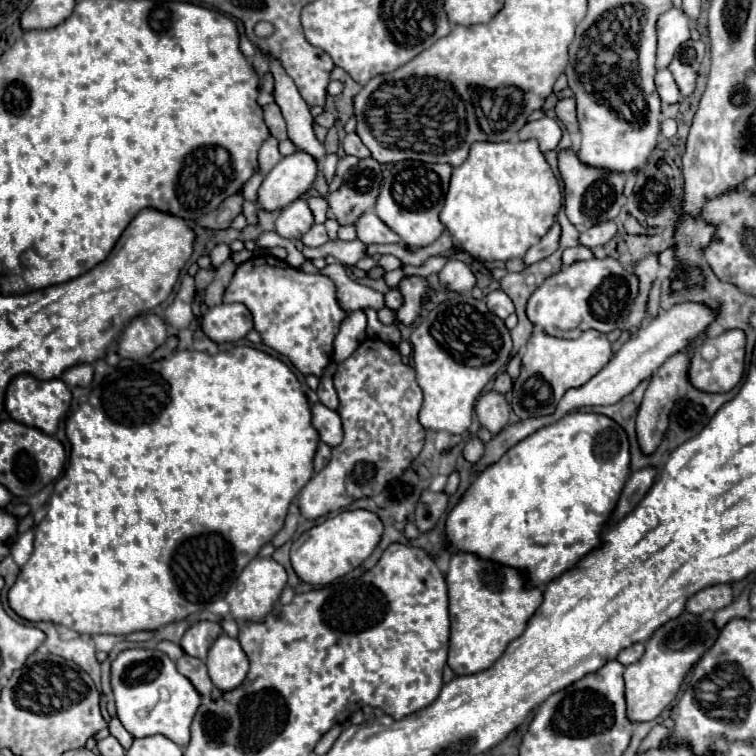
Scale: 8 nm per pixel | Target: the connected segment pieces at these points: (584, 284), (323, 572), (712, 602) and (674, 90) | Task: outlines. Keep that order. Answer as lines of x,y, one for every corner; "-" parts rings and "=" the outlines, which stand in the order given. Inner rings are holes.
589,259
563,267
559,273
545,279
541,287
531,295
527,303
527,315
533,325
545,329
553,337
575,339
587,329
609,333
619,327
623,313
629,307
631,291
637,291
637,277
625,269
617,259
=
367,509
341,511
335,517
305,531
291,547
291,565
301,581
311,585
327,585
345,573
359,567
377,547
383,533
383,523
377,513
=
713,585
713,587
707,587
707,589
699,591
697,595
689,597
685,609
693,615
701,615
705,611
719,611
719,609
727,607
731,601
733,601
731,585
=
659,69
657,71
655,85
657,85
657,93
659,93
663,103
679,103
681,91
679,91
679,87
677,87
669,69

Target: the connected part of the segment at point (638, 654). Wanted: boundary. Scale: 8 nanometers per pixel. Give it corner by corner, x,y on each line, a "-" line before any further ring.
635,643
635,645
627,647
627,649
623,649
623,651
619,653
617,661
623,663
623,665
631,665
631,663
639,661
639,659
643,657
643,653
645,653
645,643

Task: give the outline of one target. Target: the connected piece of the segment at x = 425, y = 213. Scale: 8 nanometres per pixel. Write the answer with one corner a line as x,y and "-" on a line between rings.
401,161
391,163
383,171
383,187
377,197
375,213
379,219
391,227
407,247
427,247
443,233
443,223
439,221
439,211
443,209
445,195
449,189
451,165
447,163
417,163
417,161

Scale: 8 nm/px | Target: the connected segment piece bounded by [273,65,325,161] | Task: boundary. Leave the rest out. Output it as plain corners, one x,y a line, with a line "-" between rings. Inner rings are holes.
273,65
273,77
275,77
275,103
281,107
281,113
287,121
287,133
289,139
297,145
301,151
309,151
317,161
325,155
323,145
313,135
313,117
309,113
307,103
301,99
295,83
285,73
283,67

